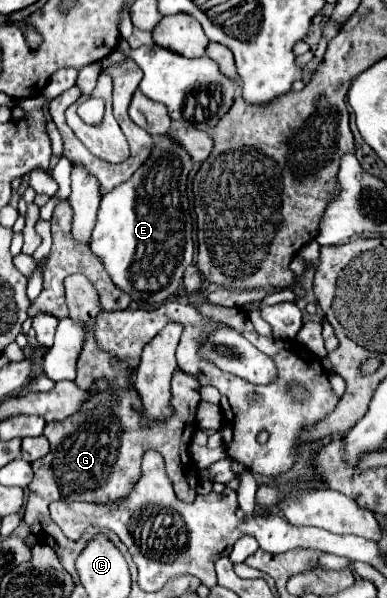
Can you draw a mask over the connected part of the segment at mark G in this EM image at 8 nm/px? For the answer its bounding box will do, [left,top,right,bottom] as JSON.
[24,274,200,580]

